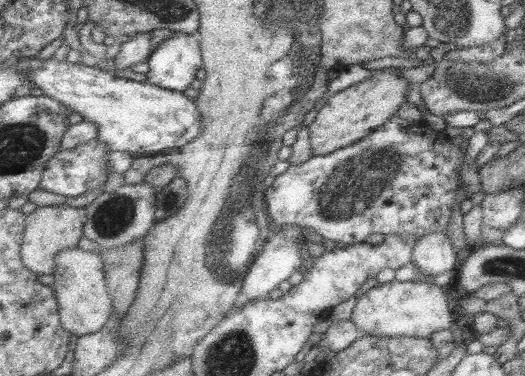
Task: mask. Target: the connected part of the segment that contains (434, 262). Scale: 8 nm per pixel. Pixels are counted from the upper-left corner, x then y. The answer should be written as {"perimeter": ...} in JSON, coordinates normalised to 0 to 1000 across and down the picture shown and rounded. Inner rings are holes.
{"perimeter":[[[821,617],[796,633],[787,660],[785,697],[798,713],[796,723],[823,734],[867,715],[869,673],[853,625]]]}

